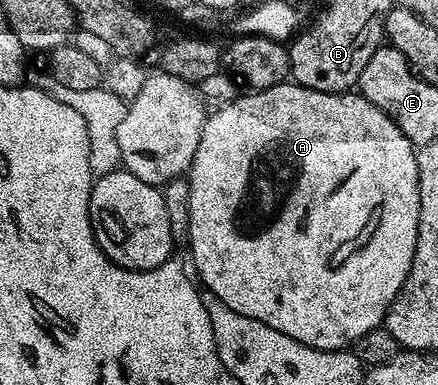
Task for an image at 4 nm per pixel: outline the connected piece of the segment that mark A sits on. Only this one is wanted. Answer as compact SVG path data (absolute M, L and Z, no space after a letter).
M283 81L276 84L275 87L266 87L262 91L251 90L250 95L246 93L239 94L228 105L211 110L206 116L206 124L200 133L200 143L196 145L196 153L192 157L192 165L188 172L190 181L190 196L188 197L188 213L190 214L190 237L188 242L188 250L194 258L194 267L198 270L197 278L202 278L201 286L205 290L210 291L216 297L220 297L220 301L224 305L228 305L228 309L236 309L236 313L244 313L244 317L252 317L252 321L264 321L264 325L272 325L272 329L276 329L280 333L284 333L288 337L292 337L296 341L300 341L304 345L308 345L312 349L320 349L321 351L341 351L349 348L360 337L364 337L364 333L368 333L372 329L383 326L388 309L392 305L392 301L396 297L396 293L400 293L400 289L404 285L404 281L410 272L412 265L412 257L416 249L416 237L418 236L418 222L420 221L420 189L418 188L418 156L416 154L415 144L411 143L408 137L404 137L404 133L384 114L376 105L372 105L372 101L368 101L361 93L324 93L316 89L308 89L302 87L293 81Z

